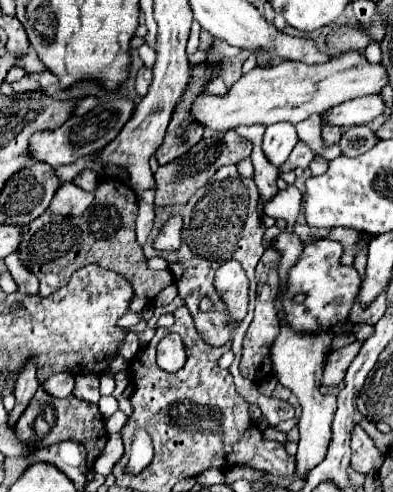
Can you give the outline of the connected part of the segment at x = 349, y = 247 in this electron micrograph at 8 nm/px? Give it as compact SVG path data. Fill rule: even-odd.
M333 228L329 234L329 238L337 238L339 242L343 242L344 252L341 256L341 262L344 265L352 265L359 252L359 244L365 238L365 242L369 242L373 236L367 232L359 232L353 228Z

